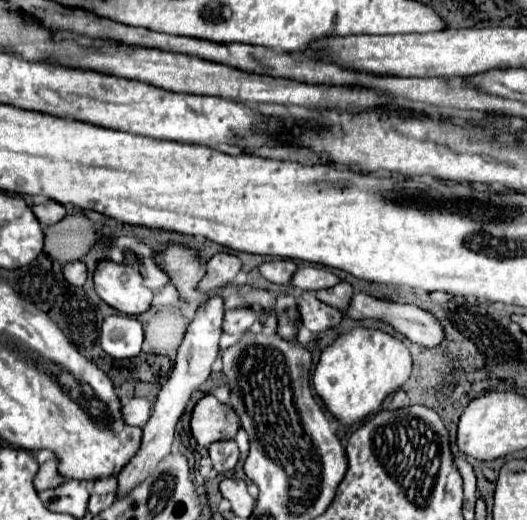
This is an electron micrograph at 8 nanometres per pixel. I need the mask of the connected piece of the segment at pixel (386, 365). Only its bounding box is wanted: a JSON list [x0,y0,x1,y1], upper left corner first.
[312,328,412,428]

